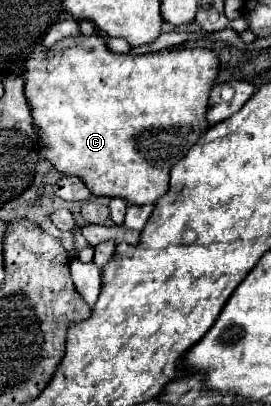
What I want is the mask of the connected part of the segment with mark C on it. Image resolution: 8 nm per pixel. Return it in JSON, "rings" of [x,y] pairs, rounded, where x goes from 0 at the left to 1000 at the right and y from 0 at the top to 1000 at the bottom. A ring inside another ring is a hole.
{"rings":[[[358,84],[343,89],[292,89],[292,94],[247,94],[196,118],[166,113],[129,113],[85,148],[77,158],[77,182],[92,197],[92,241],[107,251],[114,281],[122,281],[122,305],[137,320],[137,355],[144,355],[144,384],[166,389],[173,399],[196,404],[196,414],[232,429],[232,433],[284,433],[314,448],[314,458],[351,478],[351,483],[395,483],[395,488],[454,488],[469,498],[498,502],[542,502],[572,498],[609,473],[624,468],[624,419],[646,399],[661,399],[690,369],[734,345],[742,325],[771,315],[756,281],[764,281],[764,246],[771,227],[793,207],[808,172],[808,143],[786,123],[771,118],[601,118],[587,128],[542,128],[542,133],[424,133],[395,118],[387,99]]]}

